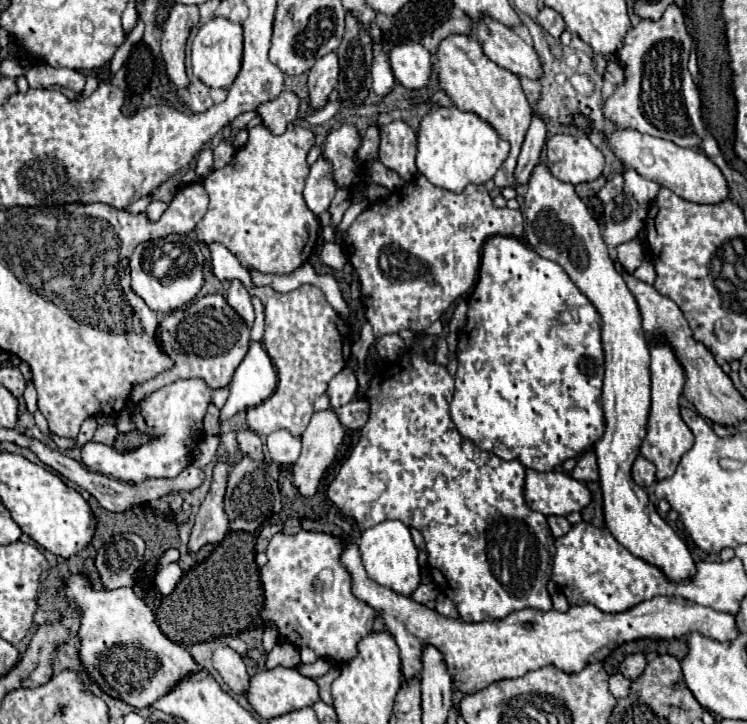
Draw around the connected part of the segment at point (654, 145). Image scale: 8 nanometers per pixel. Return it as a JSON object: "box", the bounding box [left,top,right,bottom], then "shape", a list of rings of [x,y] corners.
{"box":[604,130,730,204],"shape":[[[614,130],[610,136],[604,136],[606,142],[614,148],[614,154],[628,166],[640,172],[642,176],[658,182],[660,186],[672,190],[680,198],[696,204],[720,204],[730,196],[728,182],[720,168],[702,152],[692,148],[680,148],[668,140],[660,140],[654,136],[644,136],[636,130]]]}

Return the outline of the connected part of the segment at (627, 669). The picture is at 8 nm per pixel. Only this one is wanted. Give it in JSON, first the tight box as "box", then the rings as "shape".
{"box":[620,652,646,680],"shape":[[[640,652],[638,654],[628,654],[624,658],[624,662],[620,664],[620,672],[624,676],[628,676],[630,680],[636,680],[644,672],[644,668],[646,668],[646,656],[640,654]]]}

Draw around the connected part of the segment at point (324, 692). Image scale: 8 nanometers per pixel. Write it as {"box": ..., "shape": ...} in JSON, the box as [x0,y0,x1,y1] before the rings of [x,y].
{"box":[312,668,338,704],"shape":[[[338,668],[336,670],[332,670],[332,672],[328,672],[328,674],[324,674],[324,676],[318,676],[318,678],[312,678],[316,684],[318,684],[318,688],[320,688],[320,698],[326,702],[326,704],[332,704],[334,700],[332,700],[332,694],[330,694],[330,684],[332,684],[332,680],[338,676]]]}

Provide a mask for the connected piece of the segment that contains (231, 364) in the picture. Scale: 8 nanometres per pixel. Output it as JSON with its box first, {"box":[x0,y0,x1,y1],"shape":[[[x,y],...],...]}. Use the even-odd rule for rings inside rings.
{"box":[130,294,248,402],"shape":[[[212,294],[188,302],[186,310],[178,308],[172,314],[166,314],[158,324],[156,338],[174,364],[156,378],[134,386],[130,400],[140,402],[150,392],[180,378],[204,378],[212,390],[228,386],[236,368],[240,366],[240,362],[248,352],[248,326],[234,310],[230,320],[230,310],[232,308],[228,308],[228,302],[224,300],[222,294]],[[232,324],[234,324],[234,336],[232,336]]]}

